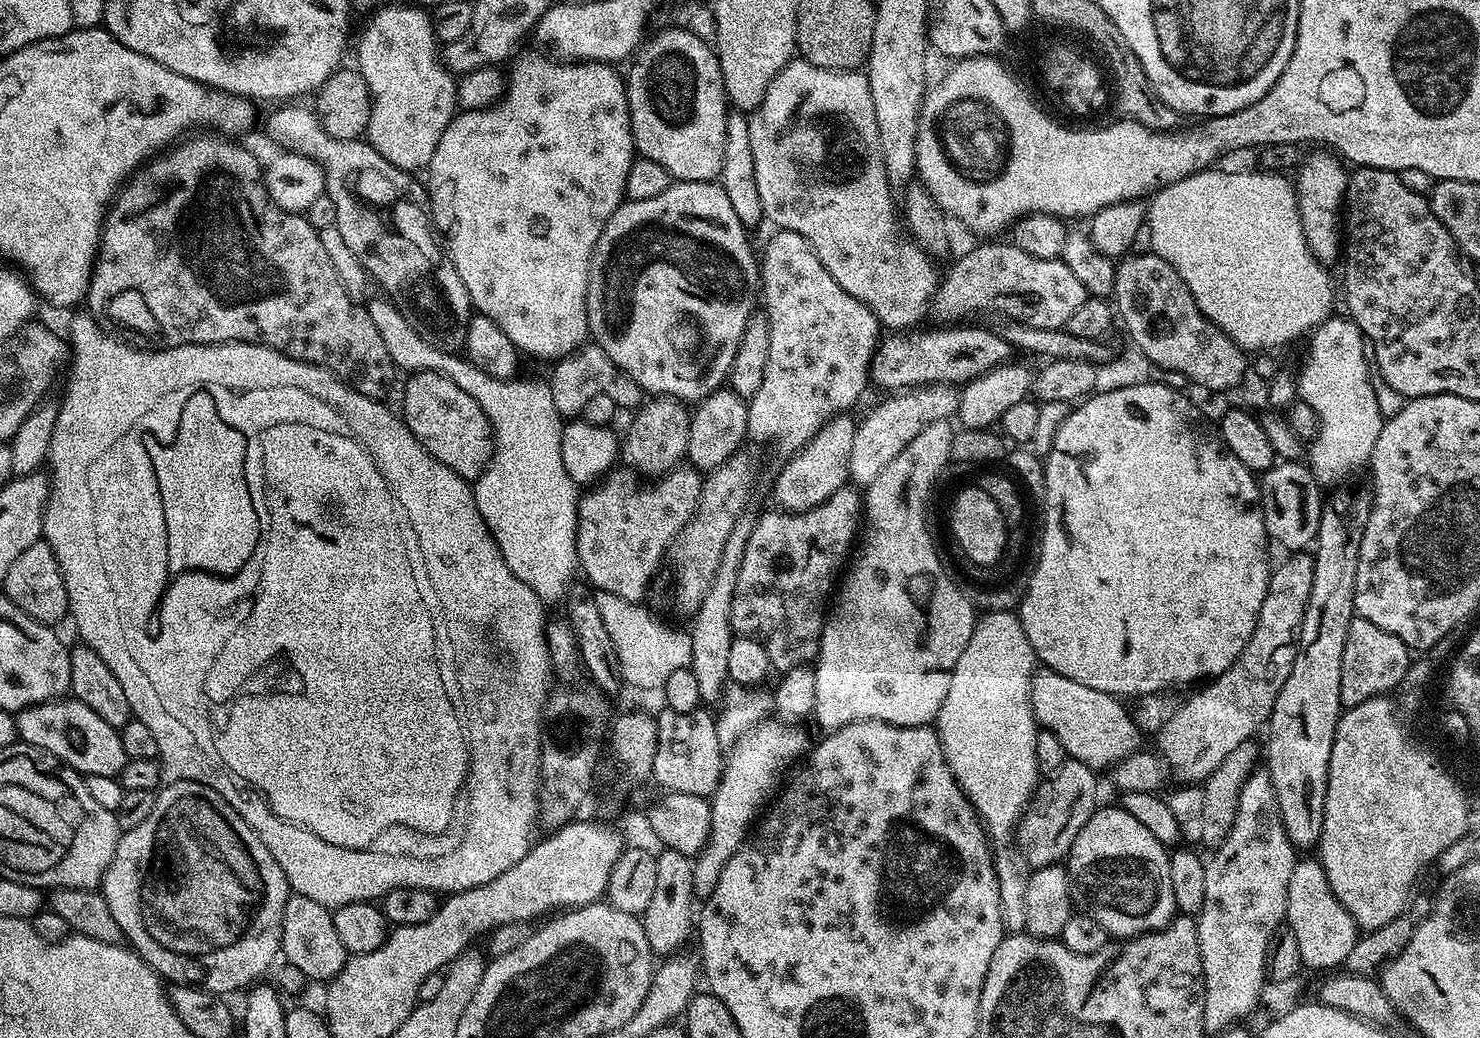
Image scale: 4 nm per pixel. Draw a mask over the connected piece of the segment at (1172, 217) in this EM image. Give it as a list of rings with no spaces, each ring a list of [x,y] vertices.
[[[1205,170],[1202,172],[1195,172],[1192,176],[1187,176],[1186,178],[1182,178],[1178,182],[1174,182],[1173,184],[1165,184],[1163,187],[1159,189],[1151,197],[1152,205],[1149,203],[1146,208],[1146,236],[1149,236],[1152,239],[1152,248],[1151,251],[1162,257],[1166,262],[1170,262],[1170,266],[1174,266],[1174,270],[1178,273],[1178,275],[1182,278],[1182,282],[1186,282],[1186,286],[1190,290],[1190,294],[1194,298],[1194,302],[1198,306],[1198,310],[1202,310],[1202,314],[1211,324],[1217,324],[1223,332],[1230,337],[1233,342],[1235,342],[1238,347],[1245,350],[1276,350],[1276,347],[1279,344],[1288,344],[1292,340],[1300,337],[1304,332],[1309,333],[1313,331],[1317,325],[1323,324],[1324,321],[1329,319],[1332,308],[1332,280],[1328,274],[1329,269],[1323,265],[1320,261],[1316,260],[1312,256],[1312,251],[1308,248],[1308,243],[1306,242],[1306,238],[1304,237],[1304,231],[1302,230],[1302,222],[1300,221],[1300,211],[1298,210],[1298,206],[1296,205],[1296,190],[1291,179],[1288,180],[1287,175],[1284,174],[1269,174],[1267,171],[1259,170],[1260,172],[1212,172],[1216,170]]]

